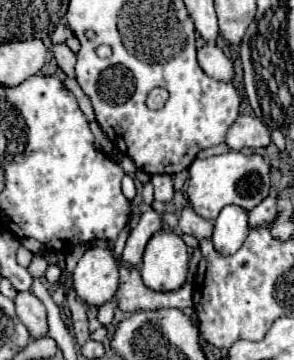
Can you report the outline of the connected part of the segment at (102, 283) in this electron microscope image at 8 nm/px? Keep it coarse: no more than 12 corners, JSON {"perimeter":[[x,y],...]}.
{"perimeter":[[91,247],[73,271],[73,289],[103,305],[119,287],[107,249]]}

